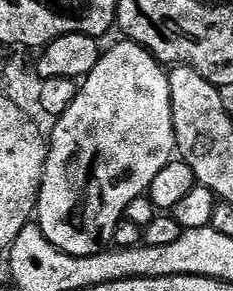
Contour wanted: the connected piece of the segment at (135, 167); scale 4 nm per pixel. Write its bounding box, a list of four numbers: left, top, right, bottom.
[35,41,176,256]

